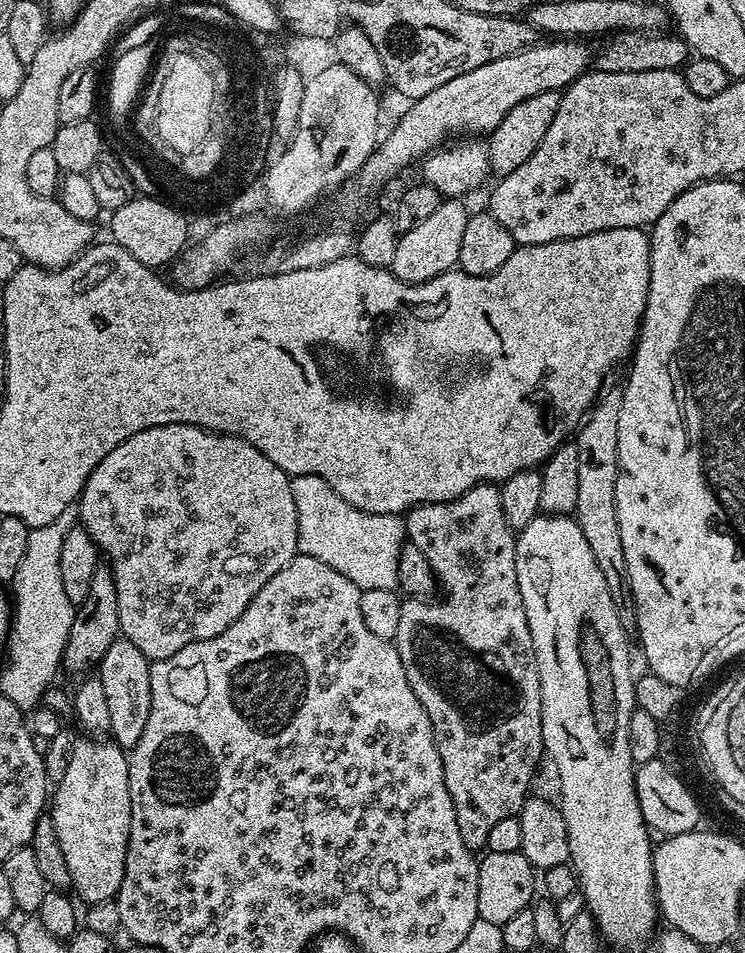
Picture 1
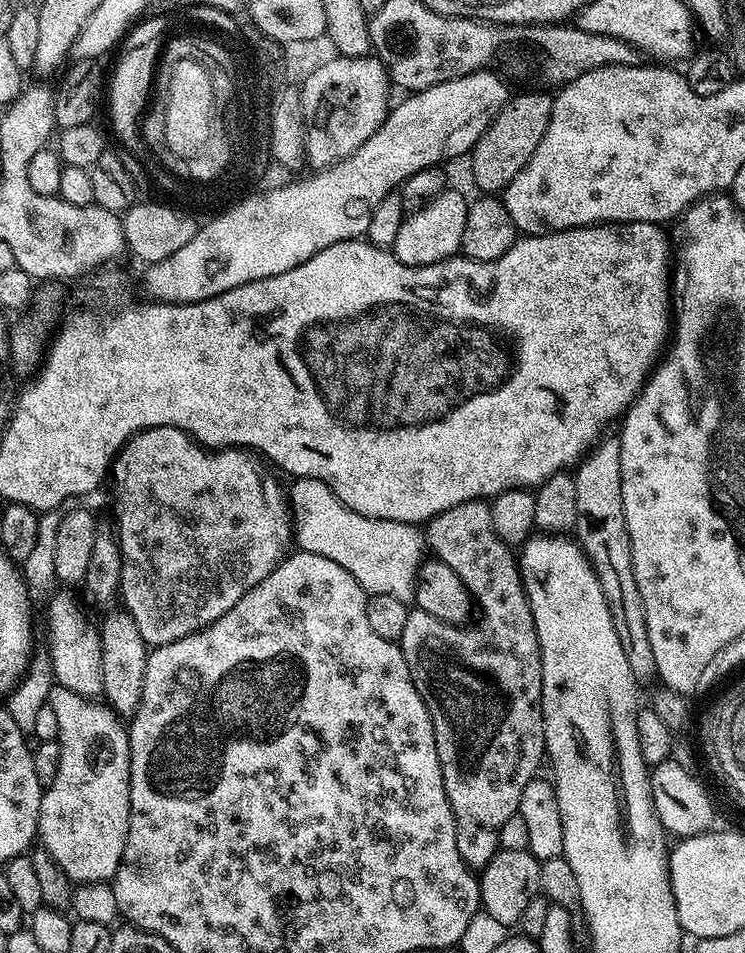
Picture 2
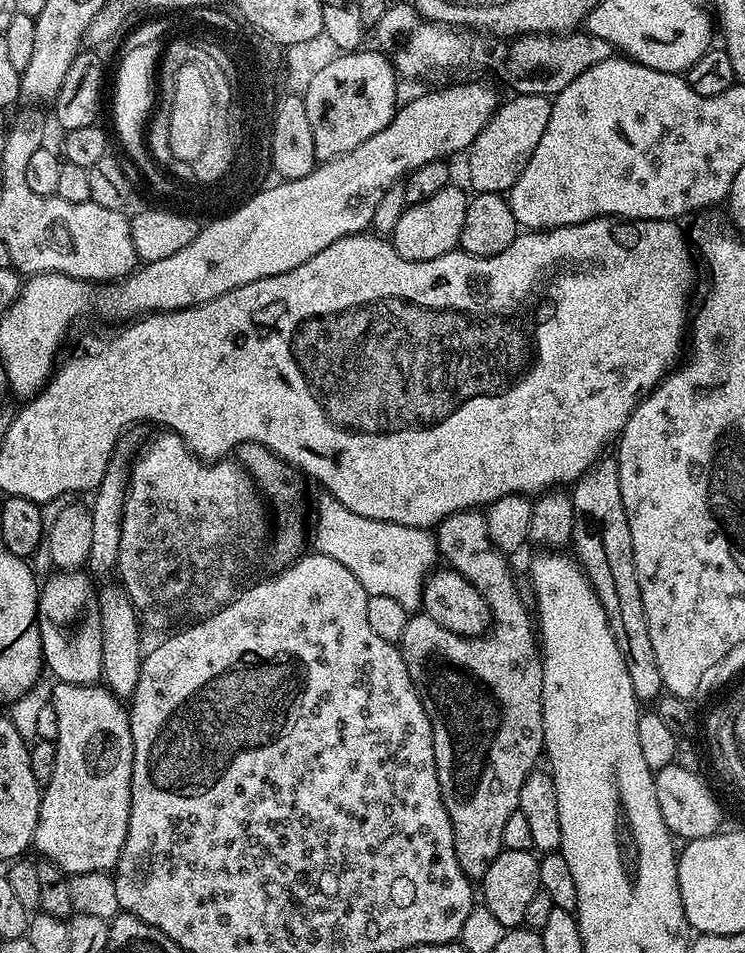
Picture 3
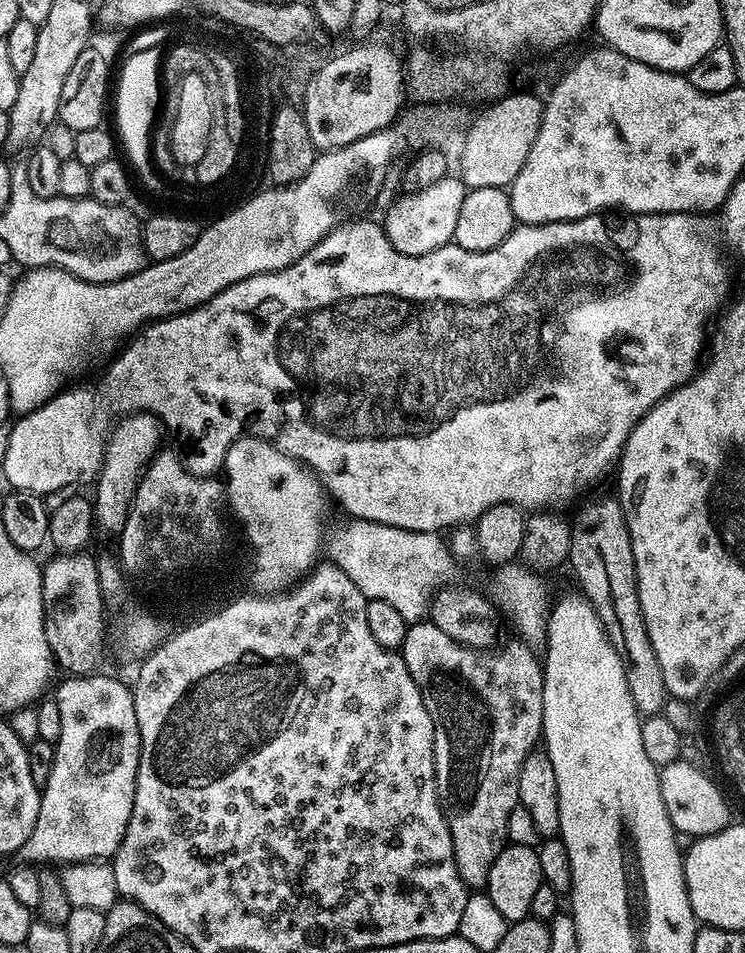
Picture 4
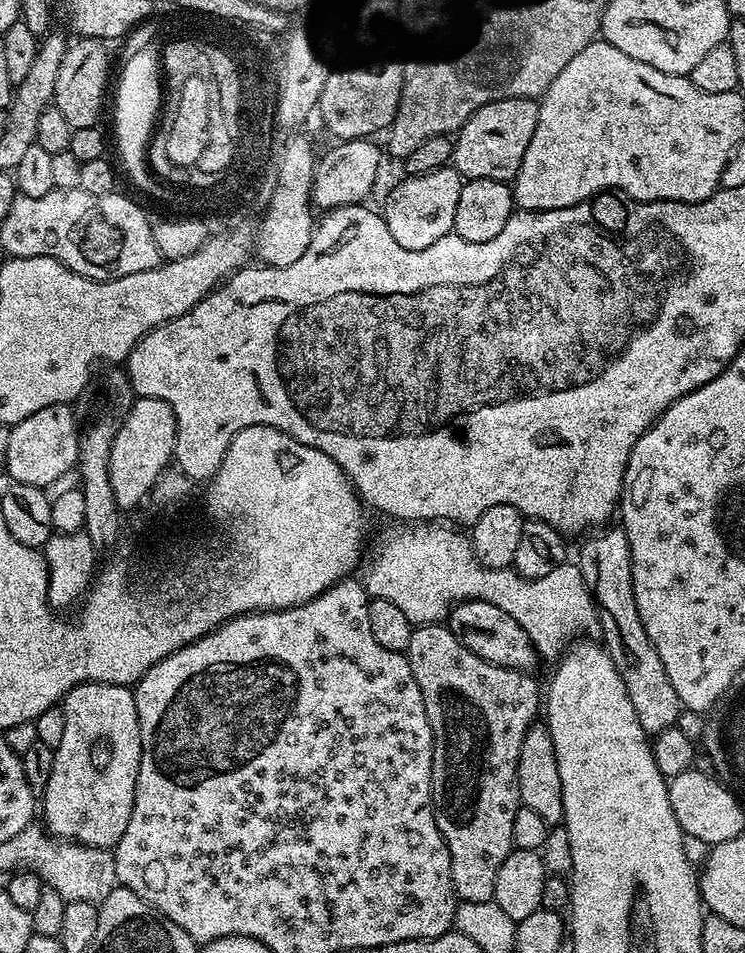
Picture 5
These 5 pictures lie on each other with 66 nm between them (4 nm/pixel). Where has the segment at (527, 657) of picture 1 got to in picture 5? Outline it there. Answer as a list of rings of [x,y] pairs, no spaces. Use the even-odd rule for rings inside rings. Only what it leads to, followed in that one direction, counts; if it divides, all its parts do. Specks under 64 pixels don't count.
[[[425,624],[417,627],[410,638],[410,646],[406,653],[410,662],[410,670],[414,674],[414,682],[418,682],[418,690],[422,690],[422,702],[426,706],[426,718],[432,731],[432,813],[436,819],[438,830],[450,850],[450,874],[457,897],[463,902],[486,902],[494,894],[494,882],[498,882],[498,866],[506,862],[513,850],[514,814],[521,808],[520,787],[516,771],[518,770],[518,754],[522,750],[522,738],[526,738],[528,729],[537,719],[536,711],[542,708],[542,688],[536,685],[535,675],[517,672],[515,668],[503,668],[497,664],[478,658],[446,626]]]

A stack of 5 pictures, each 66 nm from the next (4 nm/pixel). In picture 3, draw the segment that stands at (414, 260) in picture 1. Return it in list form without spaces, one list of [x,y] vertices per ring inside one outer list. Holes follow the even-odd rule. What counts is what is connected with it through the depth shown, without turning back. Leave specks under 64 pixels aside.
[[[447,186],[424,201],[409,203],[390,234],[390,243],[396,253],[407,260],[429,260],[453,251],[460,242],[469,199],[469,193]]]

